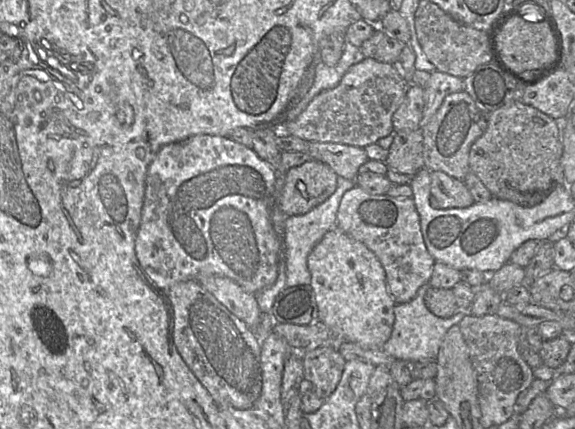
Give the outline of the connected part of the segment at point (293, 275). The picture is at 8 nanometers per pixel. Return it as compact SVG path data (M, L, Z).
M337 177L335 192L322 204L316 206L303 215L287 217L283 224L284 241L286 243L286 285L287 287L310 285L311 274L307 265L307 258L312 249L321 241L324 235L337 227L337 212L345 192L356 186L354 180Z

